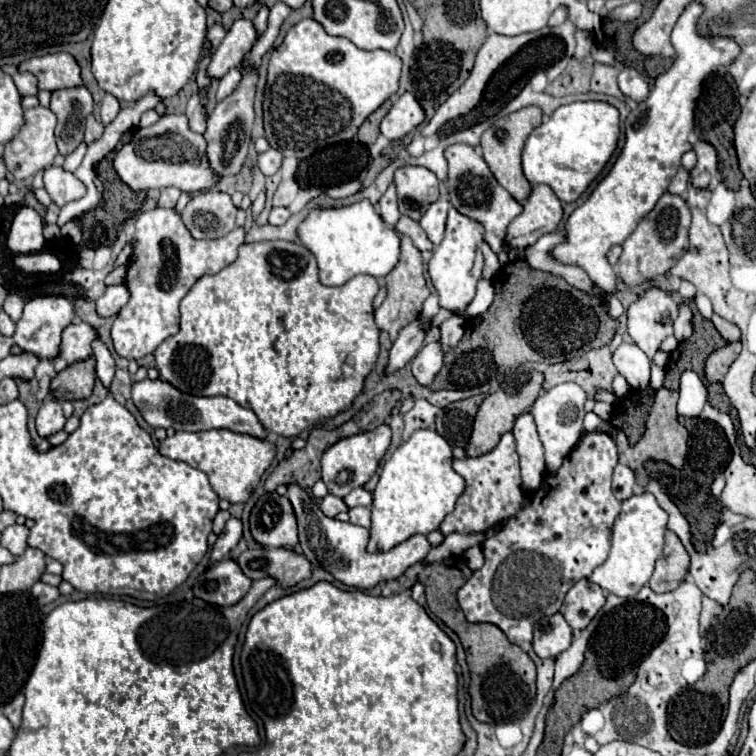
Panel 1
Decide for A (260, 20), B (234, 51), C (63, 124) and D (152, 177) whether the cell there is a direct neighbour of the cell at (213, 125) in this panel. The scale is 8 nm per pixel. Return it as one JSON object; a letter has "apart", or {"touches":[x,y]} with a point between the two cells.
{"A":{"touches":[267,24]},"B":{"touches":[247,53]},"C":"apart","D":{"touches":[208,158]}}

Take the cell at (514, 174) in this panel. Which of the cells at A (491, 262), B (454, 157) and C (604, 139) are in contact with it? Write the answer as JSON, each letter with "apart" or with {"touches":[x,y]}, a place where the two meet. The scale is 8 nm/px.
{"A":"apart","B":{"touches":[498,181]},"C":{"touches":[521,156]}}

